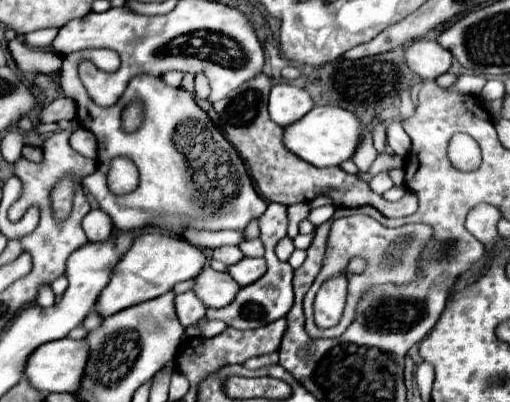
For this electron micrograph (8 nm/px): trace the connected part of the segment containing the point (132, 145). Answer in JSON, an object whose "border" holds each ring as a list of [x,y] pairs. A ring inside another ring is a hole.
{"border":[[[93,49],[93,51],[77,51],[73,55],[65,55],[63,57],[63,67],[61,67],[61,89],[65,91],[67,97],[71,97],[77,103],[77,119],[79,119],[81,127],[93,131],[97,141],[99,141],[97,171],[87,175],[81,183],[97,199],[99,207],[105,213],[111,215],[115,227],[127,231],[127,229],[145,227],[149,223],[157,223],[159,227],[165,227],[165,229],[177,229],[181,225],[191,225],[195,229],[213,229],[213,231],[217,231],[217,229],[237,229],[237,231],[243,231],[249,225],[249,221],[259,219],[265,213],[267,203],[257,195],[253,183],[249,183],[249,175],[247,175],[245,165],[243,165],[241,157],[237,155],[237,151],[223,137],[223,133],[209,121],[207,113],[203,113],[197,107],[197,103],[193,101],[193,97],[187,91],[167,87],[159,77],[139,75],[139,77],[129,81],[127,91],[119,99],[119,103],[115,103],[113,107],[101,109],[99,105],[93,103],[93,99],[89,99],[89,95],[85,93],[85,87],[79,79],[79,71],[77,71],[79,63],[81,61],[91,61],[97,69],[111,71],[109,55],[115,55],[115,53],[111,49]],[[131,99],[141,99],[145,103],[145,113],[147,115],[145,115],[143,127],[137,133],[127,135],[127,133],[121,131],[121,111]],[[119,155],[129,157],[137,165],[139,179],[141,179],[137,189],[131,191],[131,193],[125,193],[125,195],[115,195],[107,185],[109,161],[113,157],[119,157]]]}

